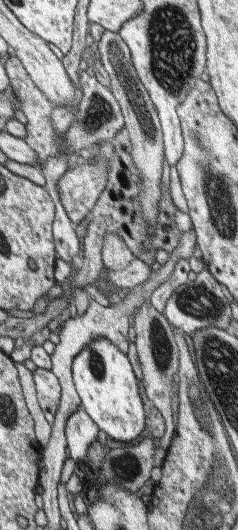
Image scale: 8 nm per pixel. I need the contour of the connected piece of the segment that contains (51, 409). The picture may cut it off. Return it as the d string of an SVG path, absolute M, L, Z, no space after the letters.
M37 368L32 374L39 405L48 423L51 425L56 421L61 404L62 385L59 377L52 370Z

